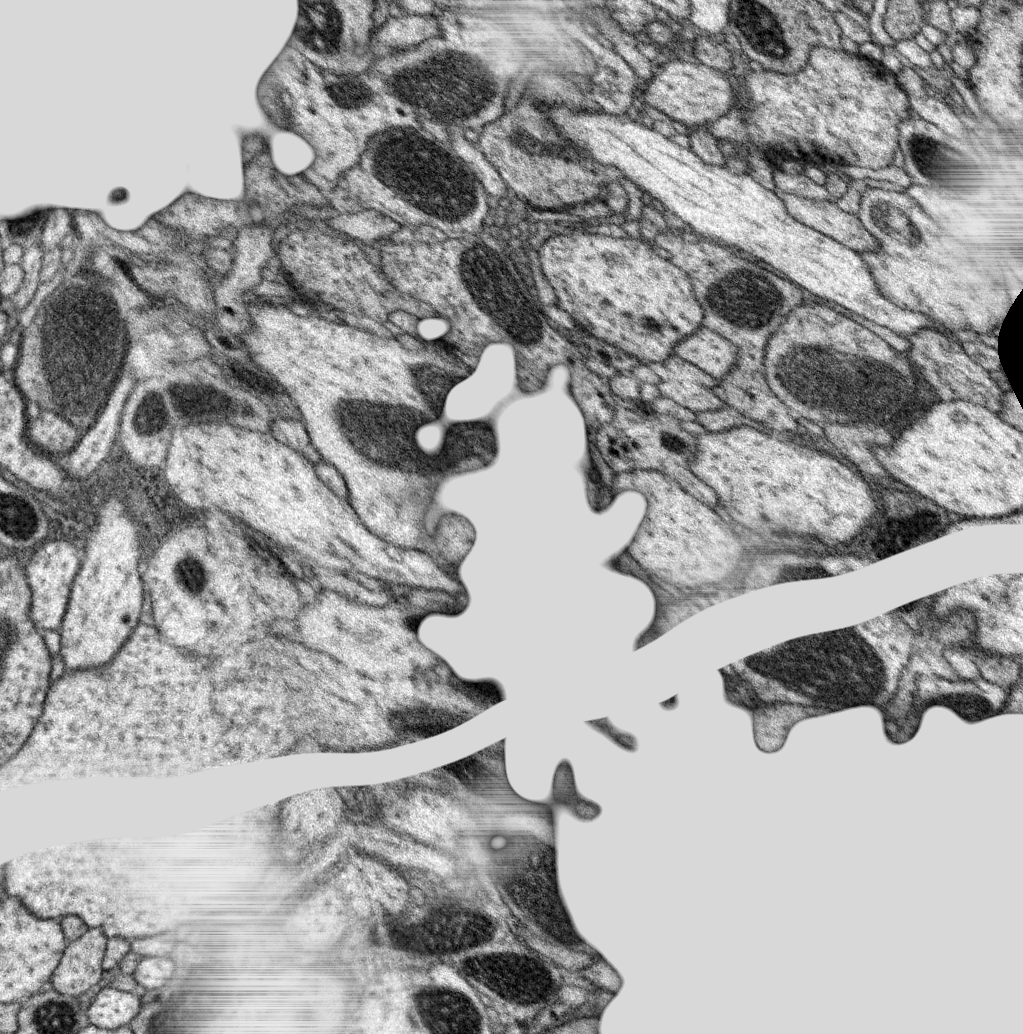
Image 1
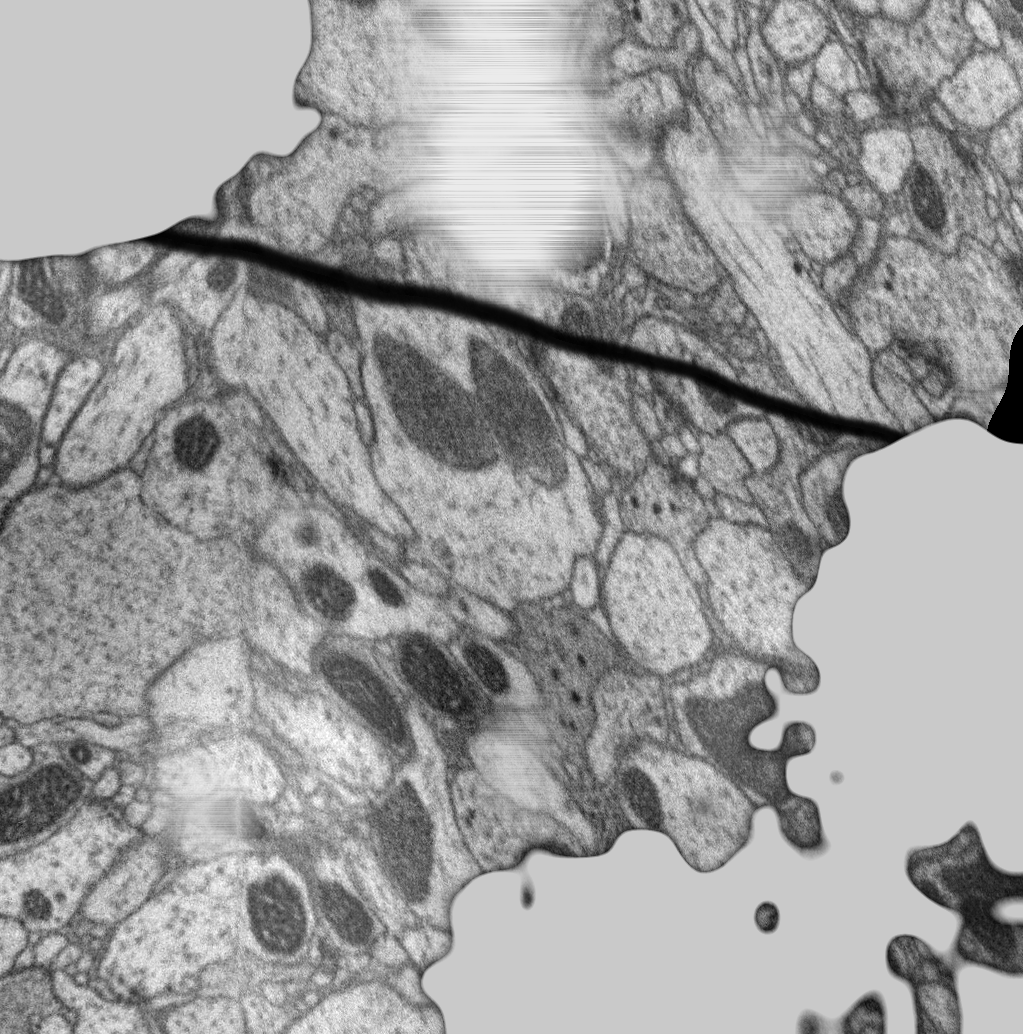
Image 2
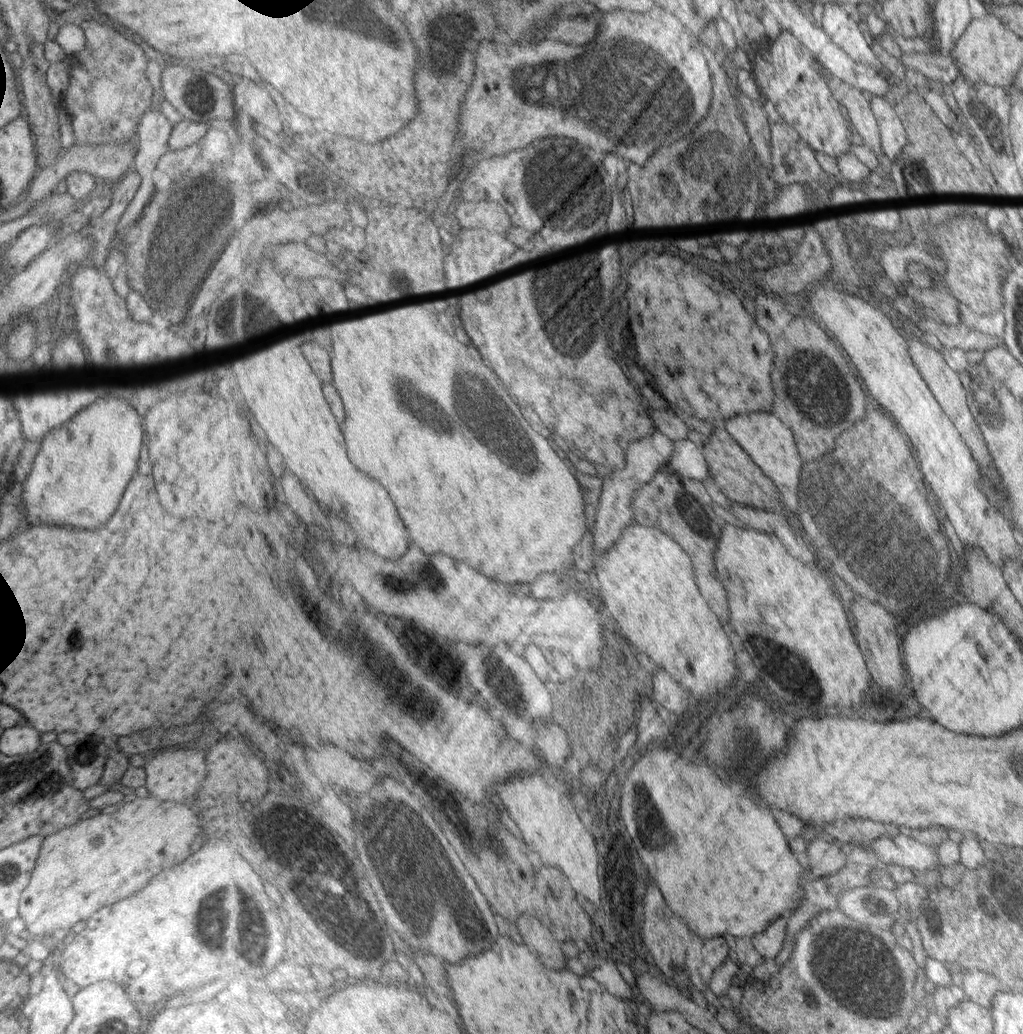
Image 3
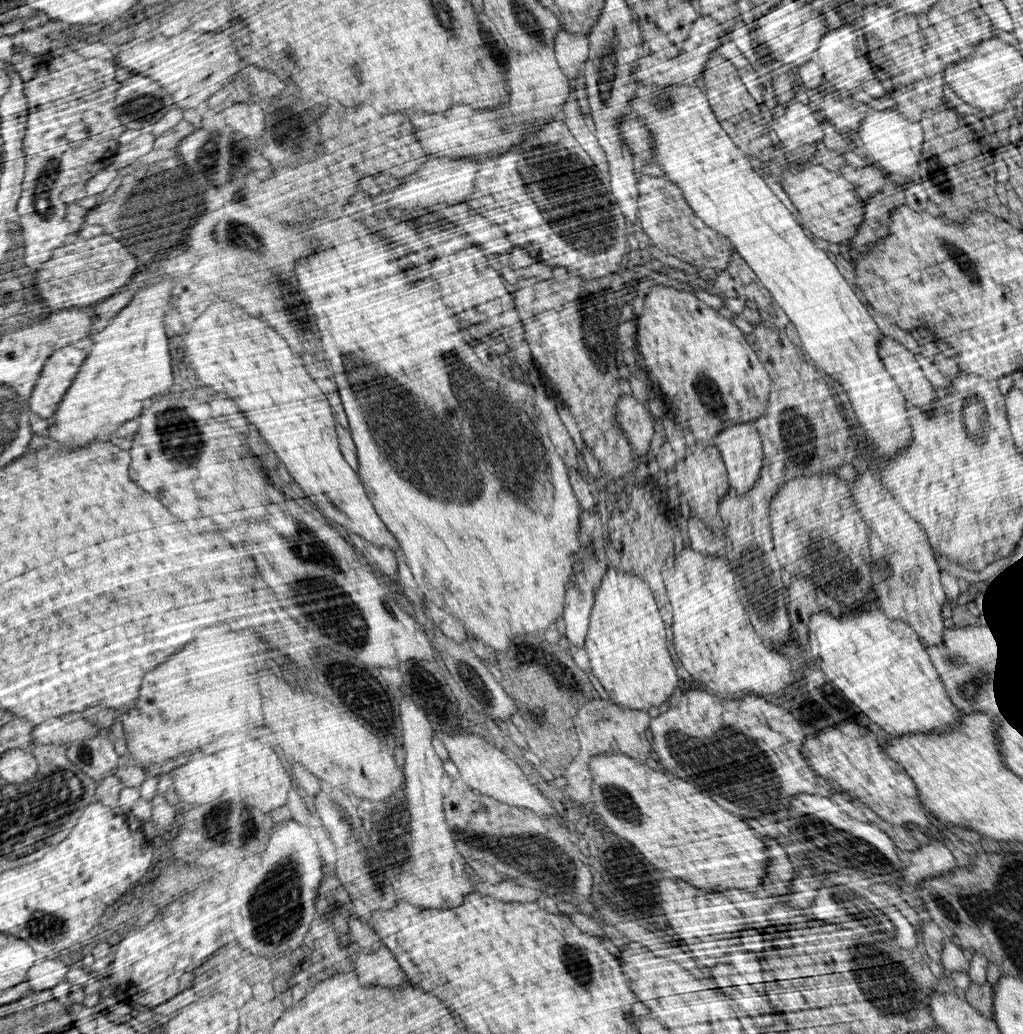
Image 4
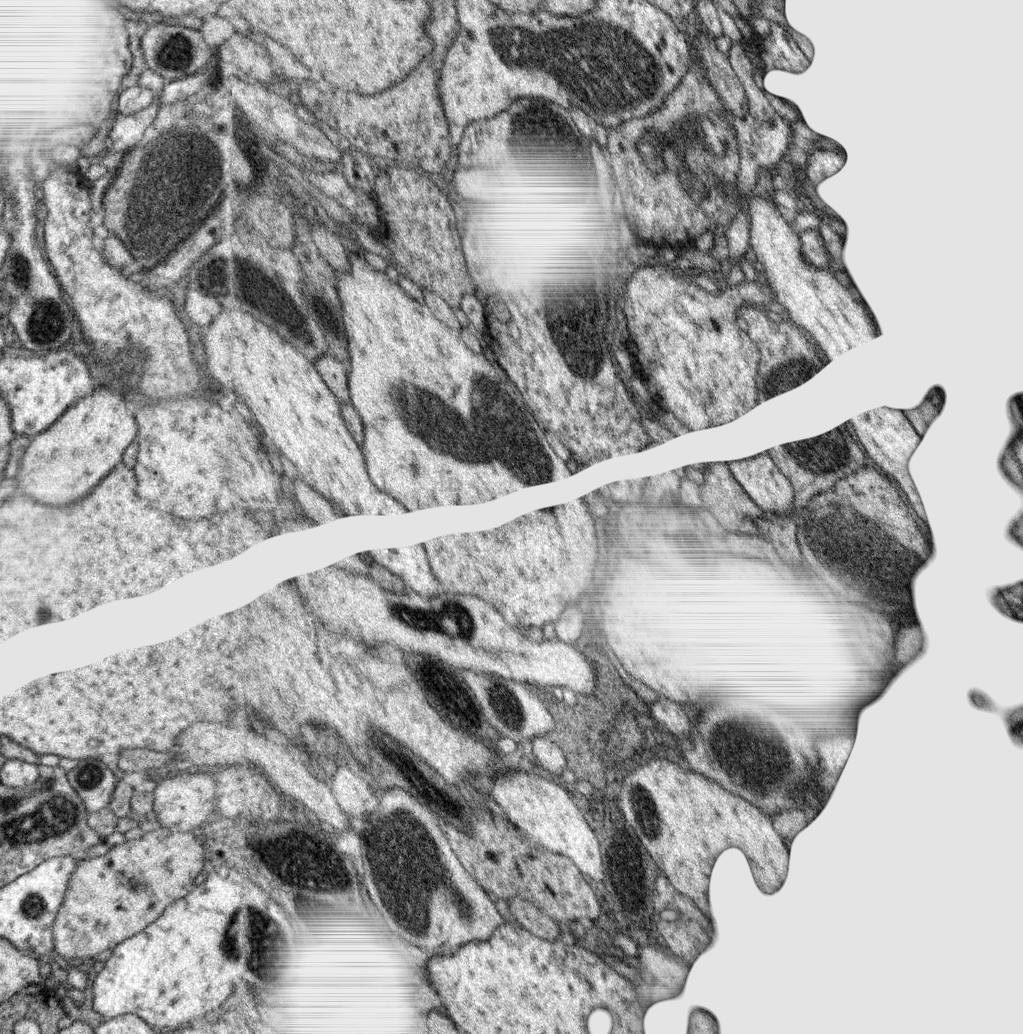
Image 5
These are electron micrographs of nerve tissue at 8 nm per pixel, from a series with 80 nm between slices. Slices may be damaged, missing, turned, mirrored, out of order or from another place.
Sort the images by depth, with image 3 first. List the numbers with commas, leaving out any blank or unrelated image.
3, 5, 1, 2, 4

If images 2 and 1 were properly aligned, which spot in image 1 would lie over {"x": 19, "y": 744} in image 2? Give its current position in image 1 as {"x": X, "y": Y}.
{"x": 155, "y": 961}

